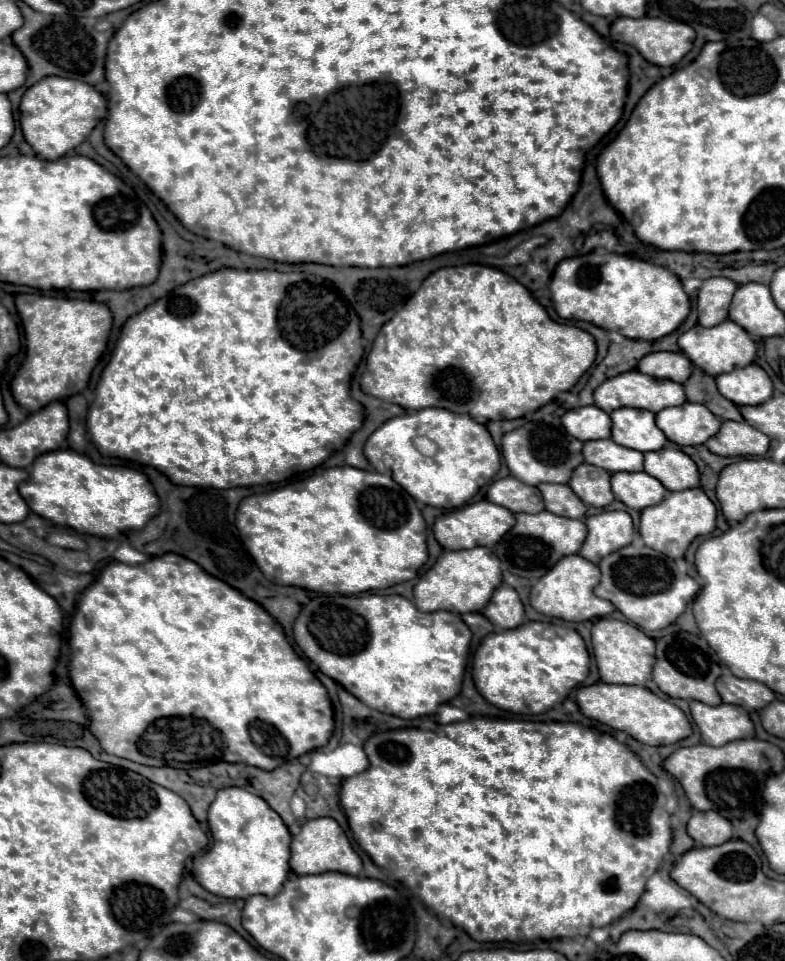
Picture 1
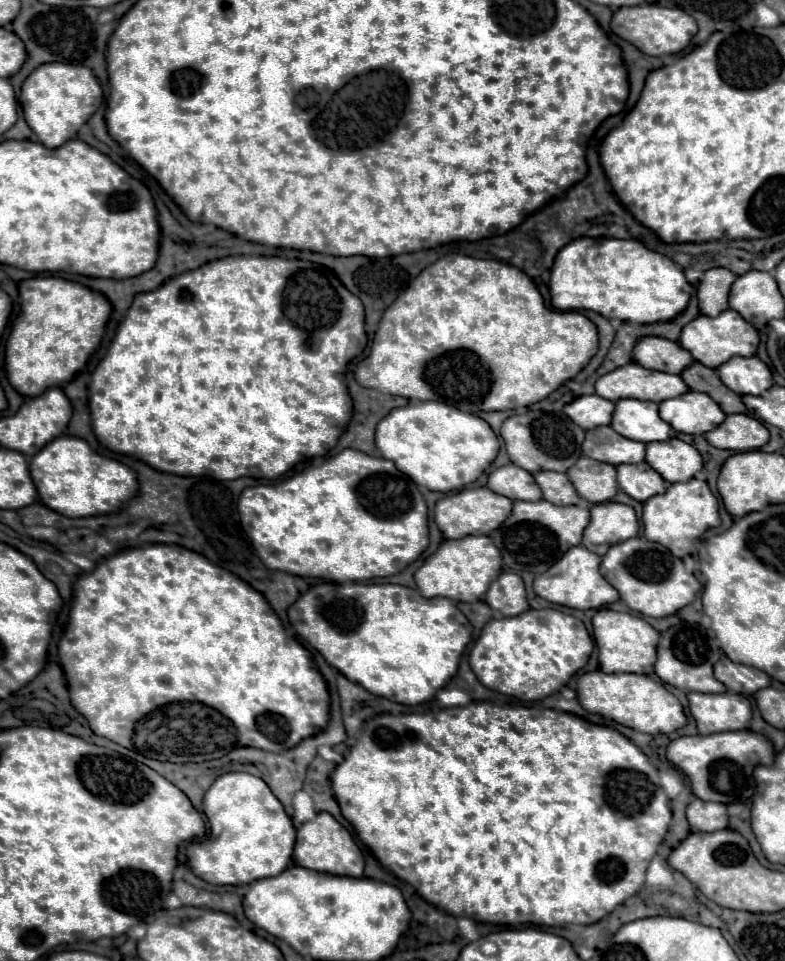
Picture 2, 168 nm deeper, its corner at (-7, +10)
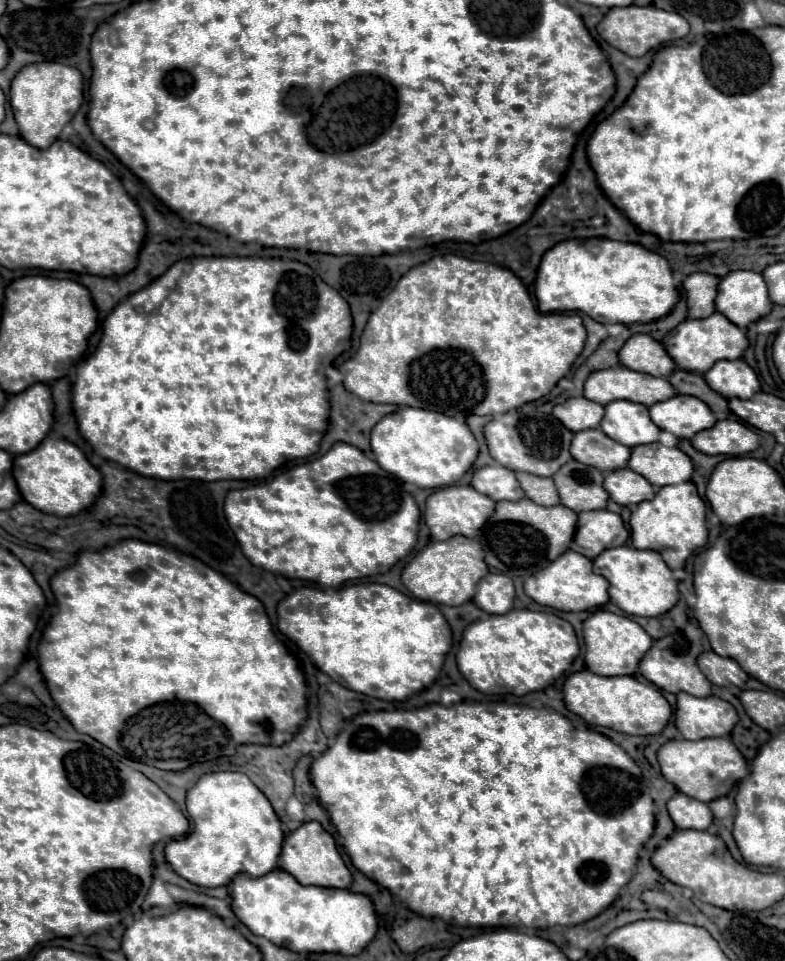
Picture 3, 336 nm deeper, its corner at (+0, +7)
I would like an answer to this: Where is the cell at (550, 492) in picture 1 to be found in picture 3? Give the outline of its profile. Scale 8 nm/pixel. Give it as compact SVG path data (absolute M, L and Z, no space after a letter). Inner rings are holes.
M517 473L517 479L519 479L525 495L531 501L535 501L537 505L553 507L553 505L561 503L553 479L549 479L549 477L537 477L537 475L531 475L531 473Z

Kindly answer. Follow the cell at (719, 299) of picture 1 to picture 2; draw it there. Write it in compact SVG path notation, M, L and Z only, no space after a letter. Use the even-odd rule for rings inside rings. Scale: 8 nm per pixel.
M726 268L706 270L698 284L698 302L700 312L706 316L718 316L728 308L728 292L736 274Z

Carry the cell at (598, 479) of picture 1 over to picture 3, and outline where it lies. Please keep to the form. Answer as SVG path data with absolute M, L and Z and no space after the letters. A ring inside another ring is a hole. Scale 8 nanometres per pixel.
M571 459L559 473L553 477L561 503L575 513L591 511L591 509L603 509L607 505L609 493L603 487L605 475L589 465L583 465L575 459Z

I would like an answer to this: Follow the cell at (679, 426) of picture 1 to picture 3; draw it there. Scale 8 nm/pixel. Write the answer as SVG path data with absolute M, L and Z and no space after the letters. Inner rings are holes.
M683 395L655 403L653 407L649 407L649 413L659 429L669 431L679 439L691 439L695 433L711 429L717 421L711 409L703 405L703 401Z

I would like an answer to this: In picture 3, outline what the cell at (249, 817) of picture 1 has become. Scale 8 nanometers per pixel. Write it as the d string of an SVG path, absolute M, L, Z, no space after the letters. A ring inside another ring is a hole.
M221 771L203 775L187 793L187 813L195 821L195 829L187 837L175 839L165 847L167 861L183 879L201 887L221 887L229 885L239 873L247 873L249 877L263 877L277 867L277 857L283 845L281 821L277 819L267 797L251 783L245 773Z

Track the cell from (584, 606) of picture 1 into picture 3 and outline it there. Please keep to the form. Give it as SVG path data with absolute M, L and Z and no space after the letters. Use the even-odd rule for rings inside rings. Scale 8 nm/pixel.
M571 549L563 555L559 555L551 565L547 565L547 569L533 573L525 581L525 593L533 601L537 601L539 605L545 605L545 607L559 609L559 611L587 611L587 609L603 607L609 601L607 587L609 587L607 579L593 573L591 559L587 559L585 555L575 553Z

